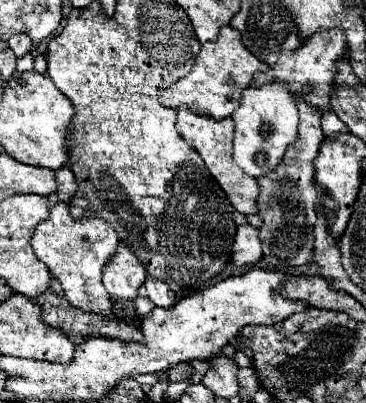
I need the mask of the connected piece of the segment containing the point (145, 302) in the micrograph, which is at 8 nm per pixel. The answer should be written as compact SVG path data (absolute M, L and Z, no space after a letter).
M137 297L135 299L135 313L137 315L149 315L153 309L155 309L155 305L149 297Z

